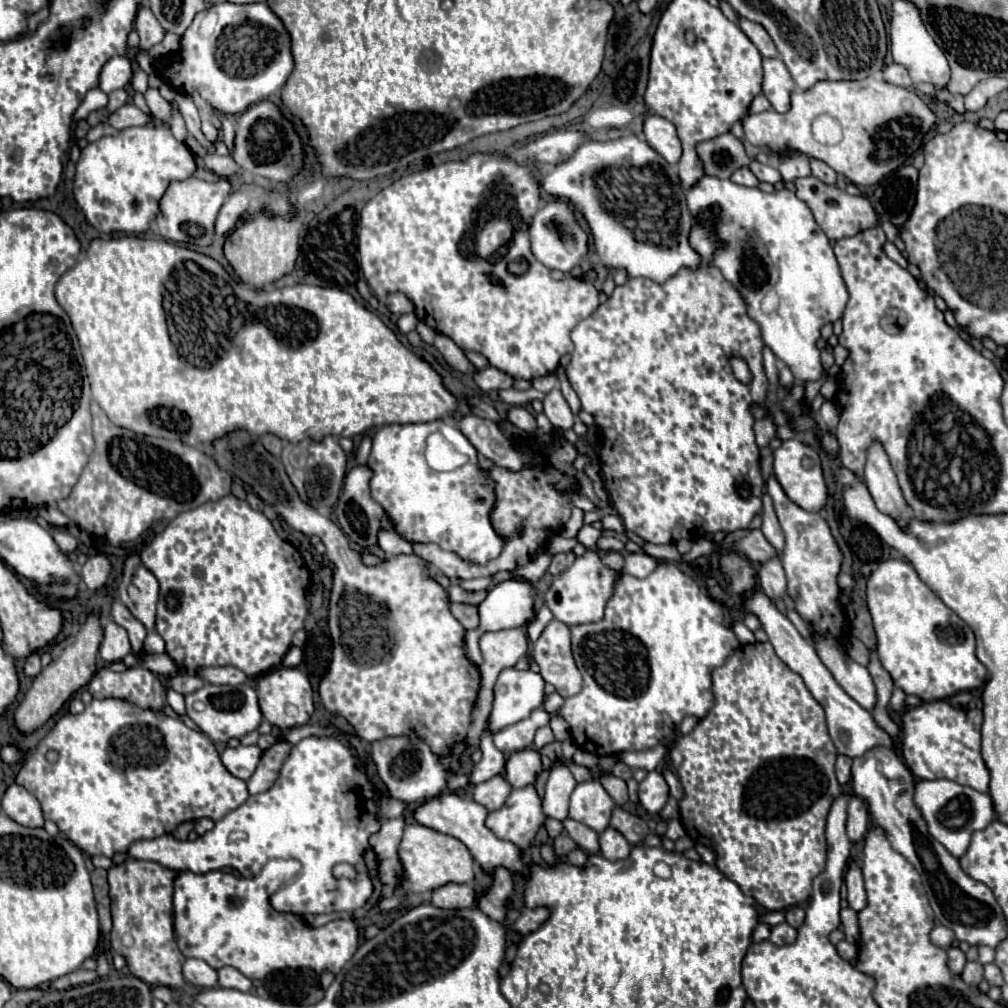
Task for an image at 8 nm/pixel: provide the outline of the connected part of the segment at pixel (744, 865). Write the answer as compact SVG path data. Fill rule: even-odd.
M752 643L752 645L742 645L734 651L734 655L714 671L712 675L712 691L714 691L714 707L708 711L704 719L692 729L690 735L682 735L674 747L670 749L670 761L678 769L678 779L684 787L684 799L680 801L680 815L682 815L682 825L688 833L688 837L694 843L702 843L710 847L716 853L716 869L724 873L730 881L734 881L742 893L754 897L756 903L760 903L764 909L776 909L784 911L786 907L806 903L812 895L812 879L824 871L826 865L826 837L824 837L824 827L826 827L826 815L830 811L832 801L842 793L836 775L834 775L834 761L836 761L836 749L834 743L828 735L826 729L826 719L824 719L824 709L814 701L812 693L806 689L802 677L790 671L786 663L780 661L780 657L774 653L772 645L766 643Z

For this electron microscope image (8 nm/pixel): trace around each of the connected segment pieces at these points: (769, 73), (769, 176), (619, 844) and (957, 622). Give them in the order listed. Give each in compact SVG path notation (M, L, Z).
M774 57L774 59L764 59L762 63L764 63L762 93L772 103L774 111L786 113L790 109L790 93L796 85L782 59Z
M752 161L748 165L748 169L758 177L758 181L768 181L768 183L782 181L782 177L780 177L780 173L778 173L778 169L774 165L762 165L758 161Z
M606 829L606 833L600 833L600 847L602 847L602 855L608 861L618 861L618 859L626 859L630 855L632 845L616 831L616 829Z
M902 559L878 563L866 579L866 607L872 615L878 659L890 673L894 687L900 687L906 695L918 695L922 701L948 699L954 693L978 689L986 681L986 667L976 657L976 639L972 629L952 609L948 609L934 591L928 589L912 563Z

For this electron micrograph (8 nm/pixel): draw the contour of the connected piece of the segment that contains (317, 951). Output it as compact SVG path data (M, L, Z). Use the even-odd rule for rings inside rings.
M182 871L174 881L174 929L184 957L196 957L210 967L234 967L248 979L264 979L272 971L308 967L316 973L324 969L338 973L358 949L358 929L354 921L326 925L326 931L298 931L302 919L278 913L270 907L270 885L280 885L262 871L252 879L234 877L222 871L190 873Z

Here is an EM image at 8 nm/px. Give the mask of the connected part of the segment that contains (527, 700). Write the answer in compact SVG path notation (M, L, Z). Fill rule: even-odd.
M504 669L494 685L494 709L490 713L492 733L526 719L532 709L542 707L544 685L546 681L536 671Z

